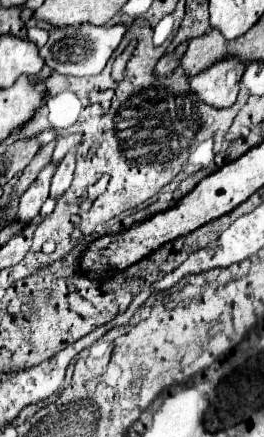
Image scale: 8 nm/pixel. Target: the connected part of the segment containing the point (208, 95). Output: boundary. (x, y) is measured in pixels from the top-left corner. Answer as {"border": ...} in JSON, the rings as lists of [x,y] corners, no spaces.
{"border":[[[224,58],[210,68],[192,76],[192,90],[210,106],[228,108],[236,102],[246,62],[240,58]]]}

